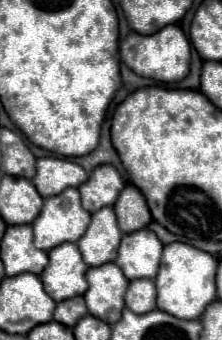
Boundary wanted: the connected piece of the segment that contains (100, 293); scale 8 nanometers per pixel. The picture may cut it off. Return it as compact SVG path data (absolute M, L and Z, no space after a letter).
M114 262L88 268L86 272L88 290L84 294L88 312L102 318L108 324L118 322L124 308L124 294L128 288L128 278L118 270Z

